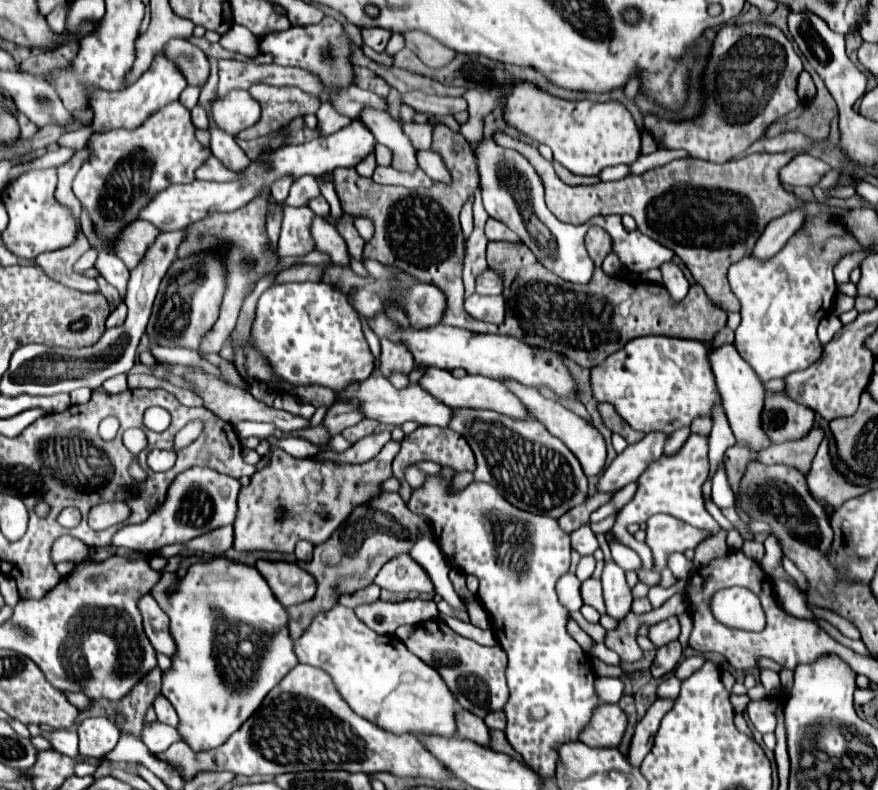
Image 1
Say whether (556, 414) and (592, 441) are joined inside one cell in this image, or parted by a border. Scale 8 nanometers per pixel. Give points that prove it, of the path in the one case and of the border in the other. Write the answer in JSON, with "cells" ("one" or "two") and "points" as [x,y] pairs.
{"cells":"one","points":[[574,432]]}

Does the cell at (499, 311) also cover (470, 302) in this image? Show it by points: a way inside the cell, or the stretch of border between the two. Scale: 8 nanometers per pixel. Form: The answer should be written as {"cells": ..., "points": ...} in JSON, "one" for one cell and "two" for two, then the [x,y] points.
{"cells":"one","points":[[485,303]]}

